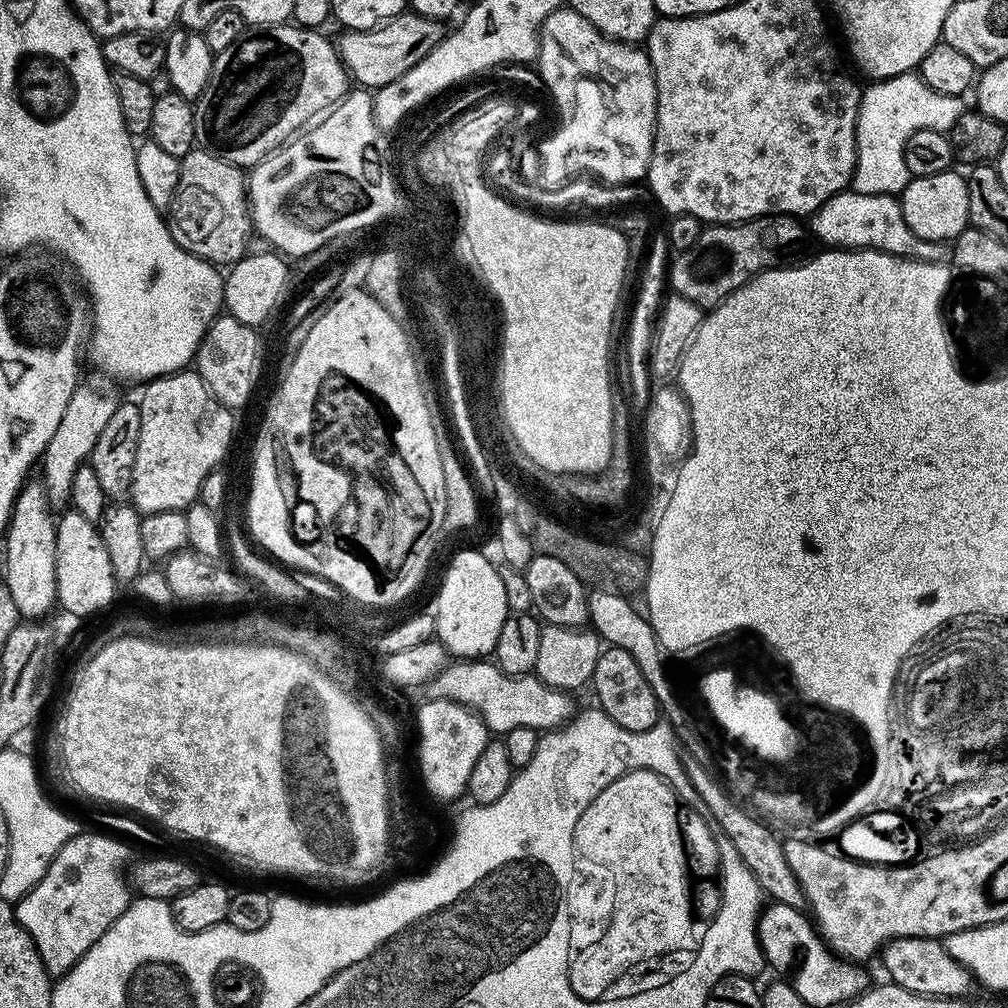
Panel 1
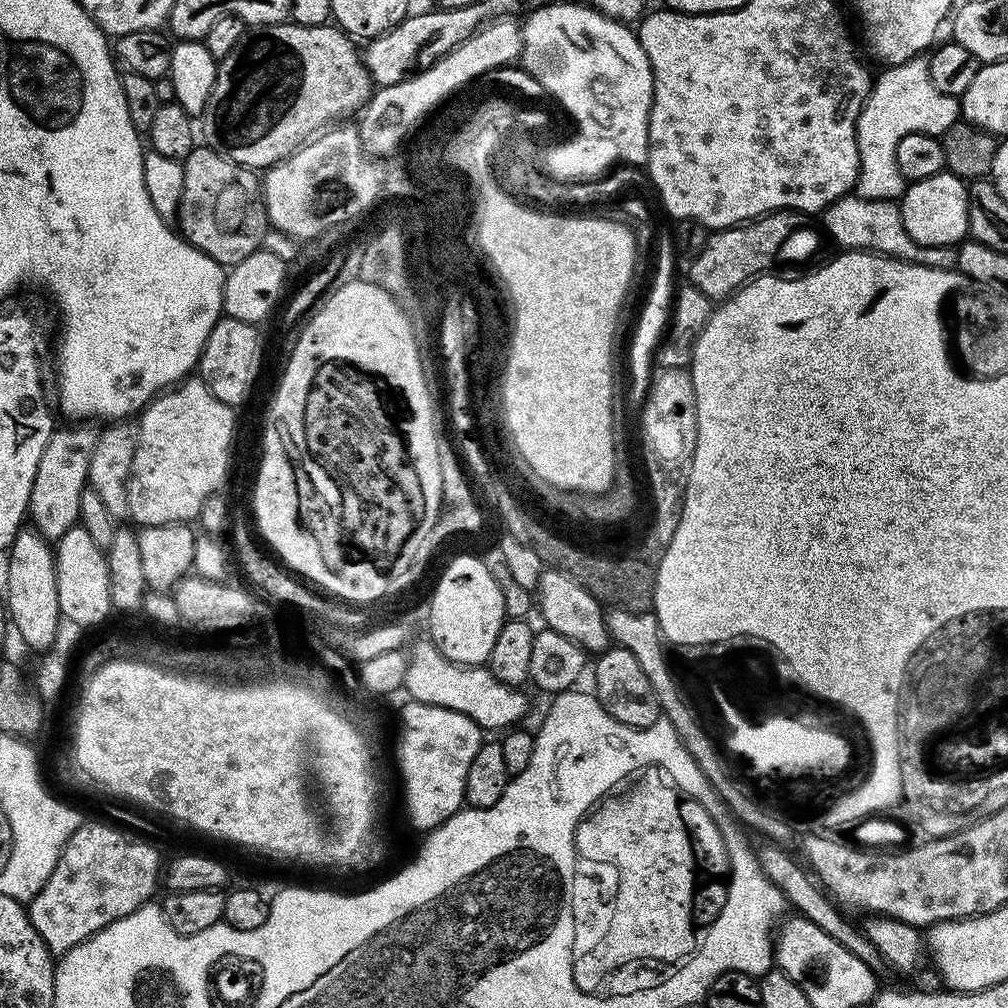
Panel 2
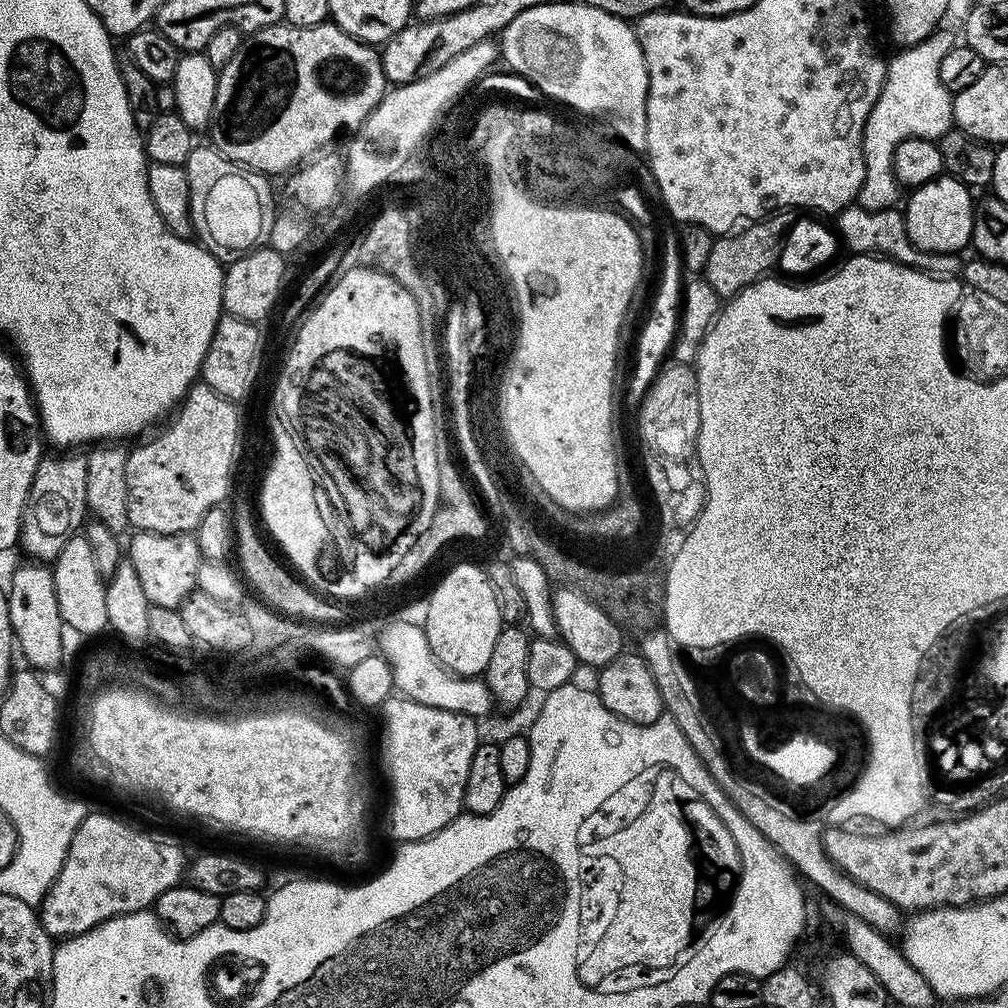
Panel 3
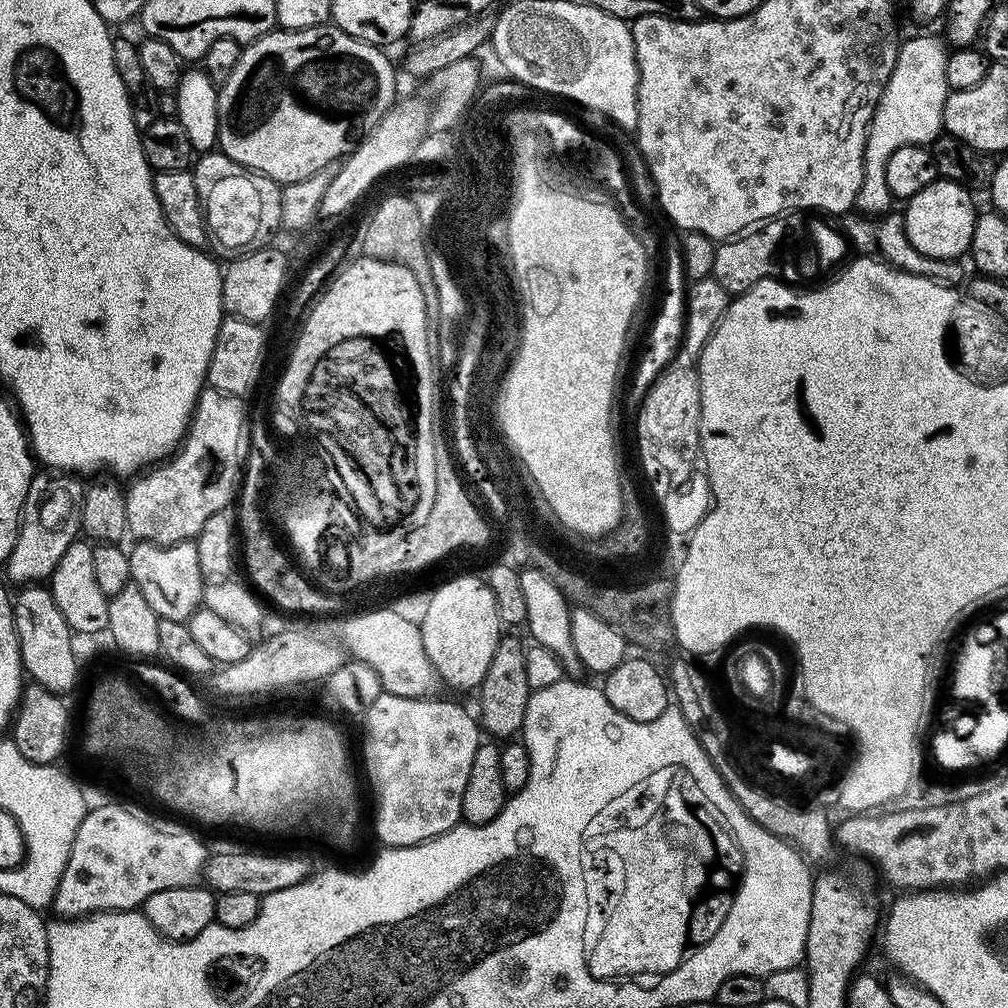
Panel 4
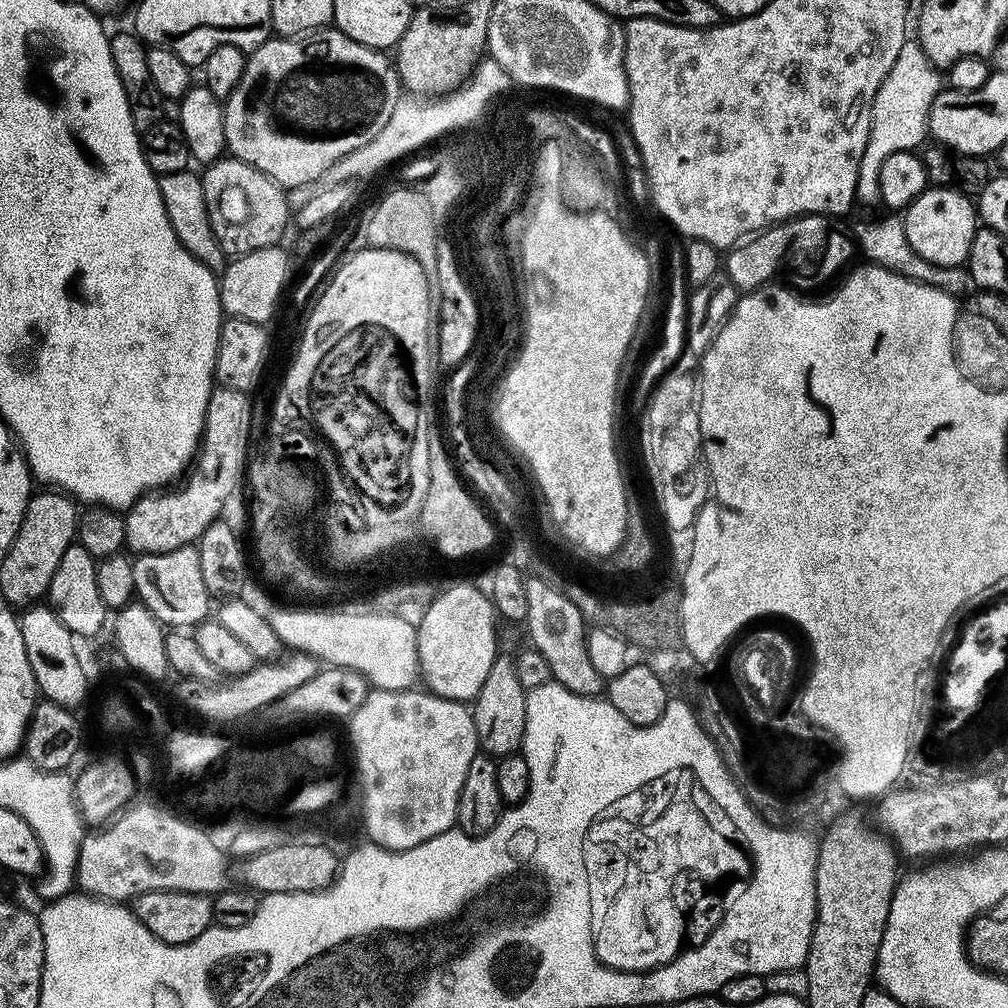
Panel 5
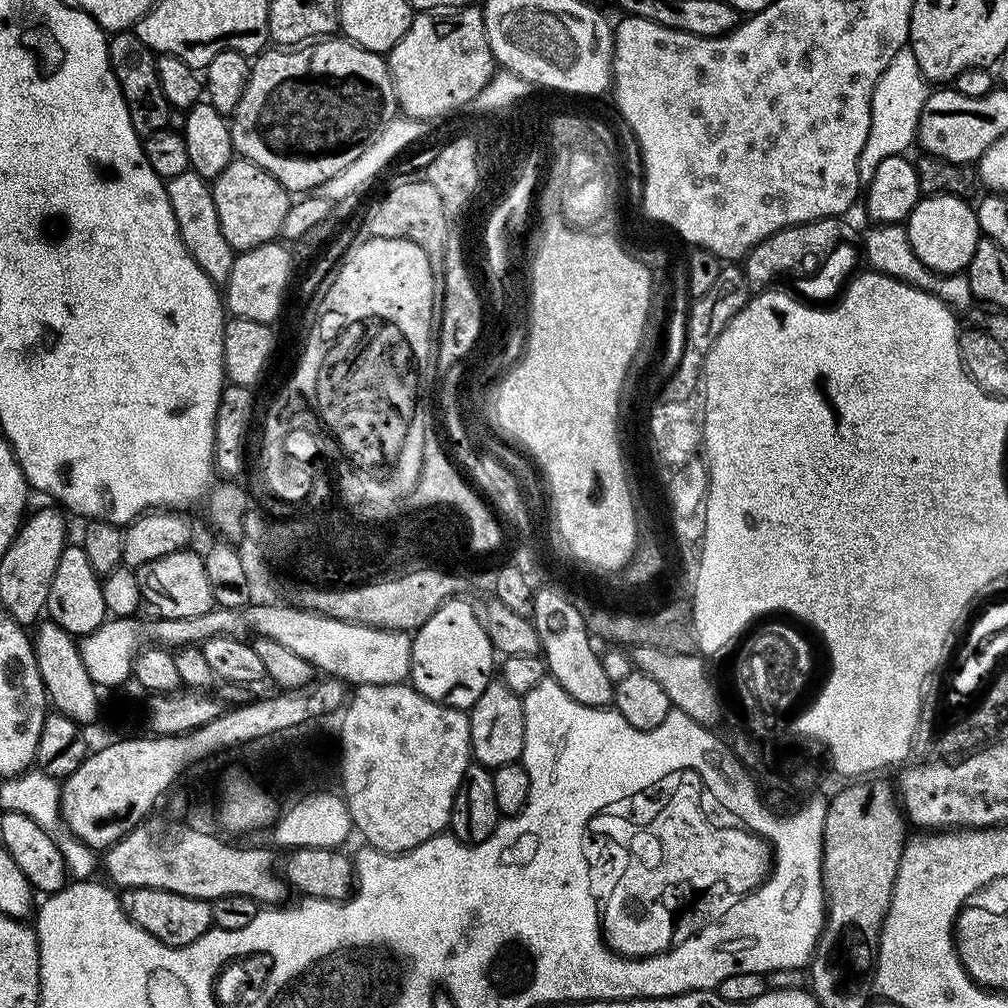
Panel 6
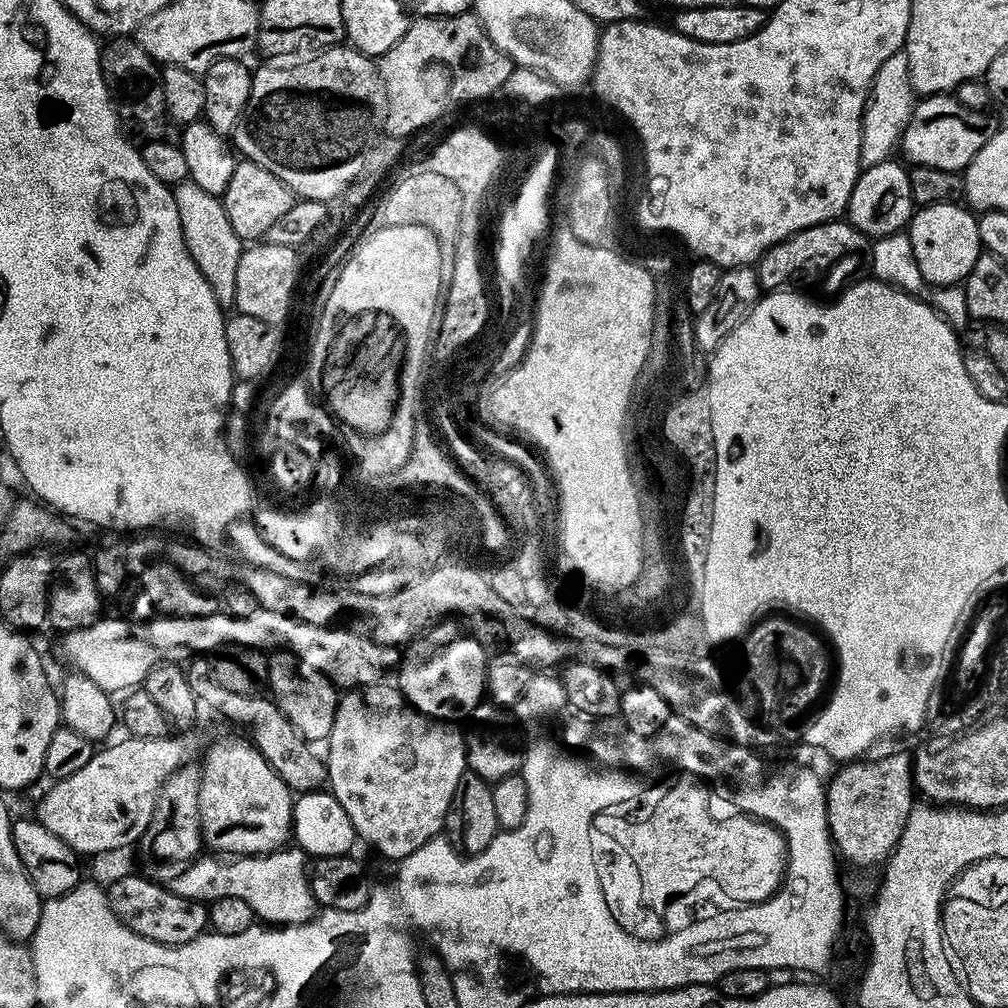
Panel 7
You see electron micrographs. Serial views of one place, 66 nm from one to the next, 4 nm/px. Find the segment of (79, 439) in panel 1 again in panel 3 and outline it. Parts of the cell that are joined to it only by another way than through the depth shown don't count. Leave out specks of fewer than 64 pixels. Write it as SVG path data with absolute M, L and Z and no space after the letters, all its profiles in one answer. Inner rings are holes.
M68 450L64 456L45 455L38 462L30 494L26 498L24 517L20 523L19 547L25 557L36 562L54 562L62 554L62 546L81 531L86 520L86 462L87 455L75 456Z

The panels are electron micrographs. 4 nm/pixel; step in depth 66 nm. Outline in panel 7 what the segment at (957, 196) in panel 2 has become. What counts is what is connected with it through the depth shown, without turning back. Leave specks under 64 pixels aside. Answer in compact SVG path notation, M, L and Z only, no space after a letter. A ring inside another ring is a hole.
M960 202L917 207L913 211L906 231L910 246L914 246L914 258L918 258L918 270L922 270L922 278L928 284L959 285L970 274L974 262L978 262L982 251L980 222L971 214Z

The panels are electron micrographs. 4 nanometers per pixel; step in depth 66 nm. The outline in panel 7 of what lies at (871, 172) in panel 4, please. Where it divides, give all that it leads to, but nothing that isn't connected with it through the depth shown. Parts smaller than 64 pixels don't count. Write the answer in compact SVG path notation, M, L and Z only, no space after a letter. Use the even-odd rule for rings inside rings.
M903 50L890 54L878 74L874 74L872 89L868 92L868 101L862 114L862 146L860 147L861 169L874 166L889 159L897 151L900 136L910 122L912 109L918 103L910 82L910 62Z

